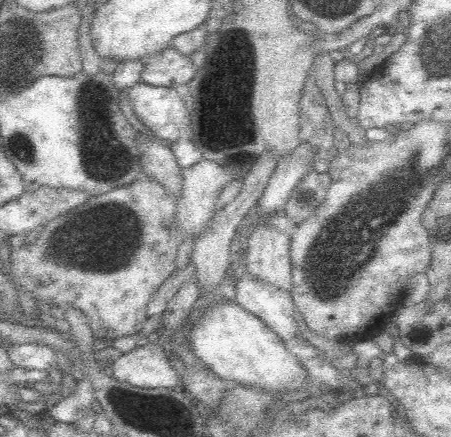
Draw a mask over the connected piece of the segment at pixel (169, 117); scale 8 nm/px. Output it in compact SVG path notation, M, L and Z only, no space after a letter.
M136 84L130 90L126 90L130 94L126 94L124 100L130 102L134 116L138 120L142 120L142 124L148 128L148 132L152 132L156 136L156 140L162 140L166 144L172 144L184 136L192 136L190 130L190 116L186 112L186 104L180 98L180 90L178 88L164 88L164 86L150 86L150 84Z

